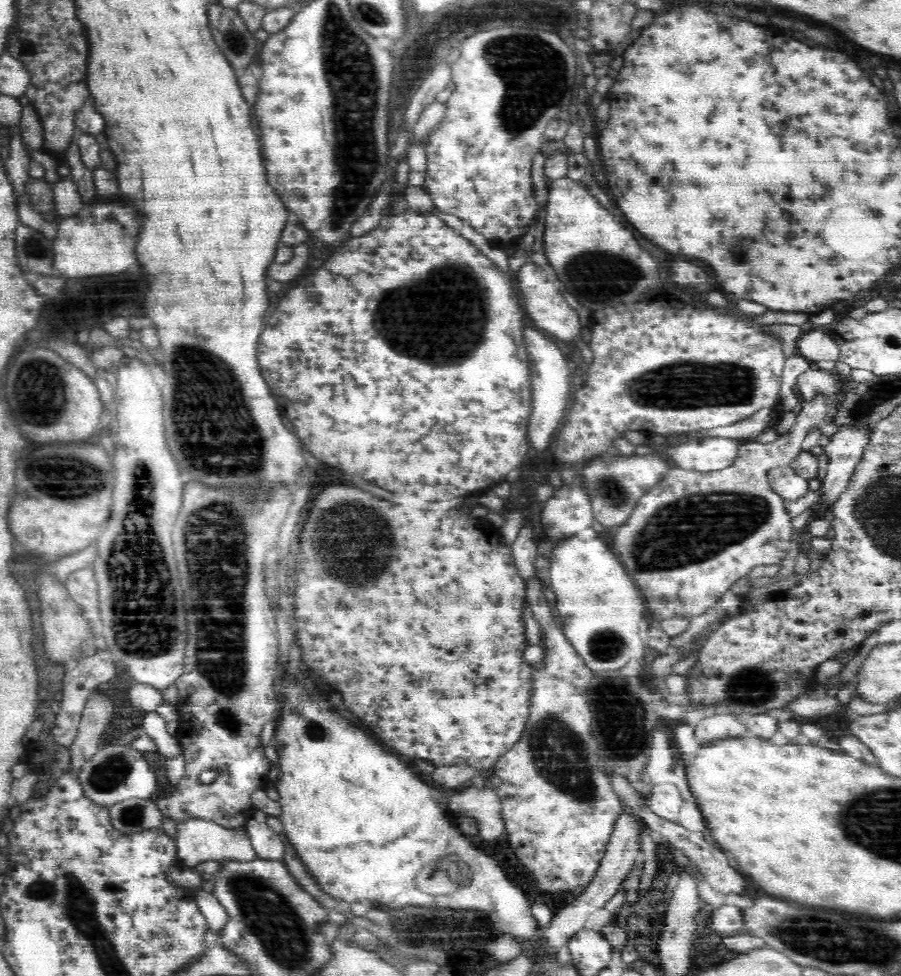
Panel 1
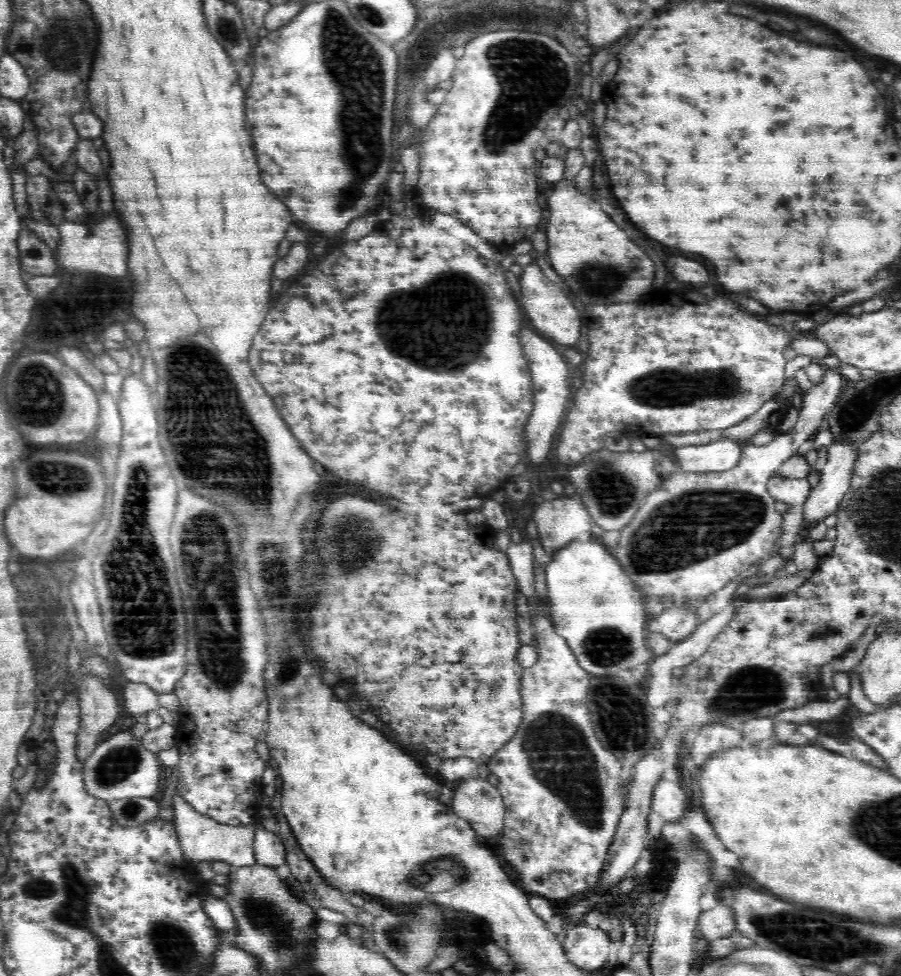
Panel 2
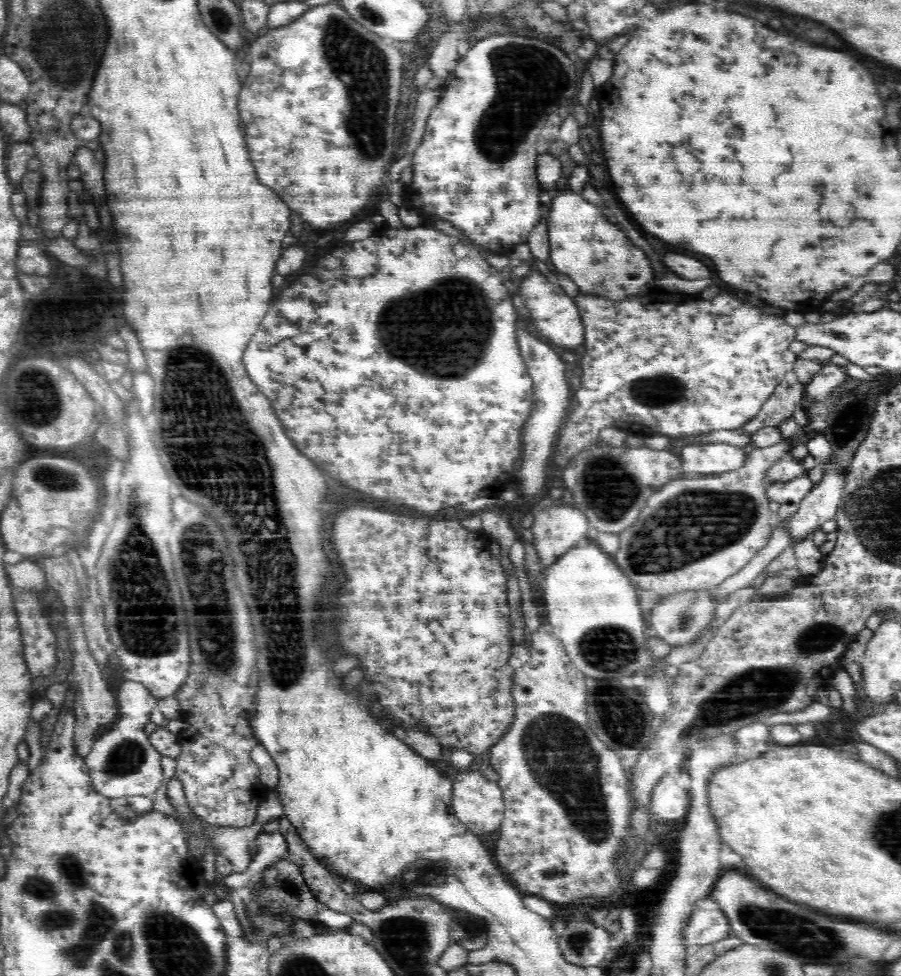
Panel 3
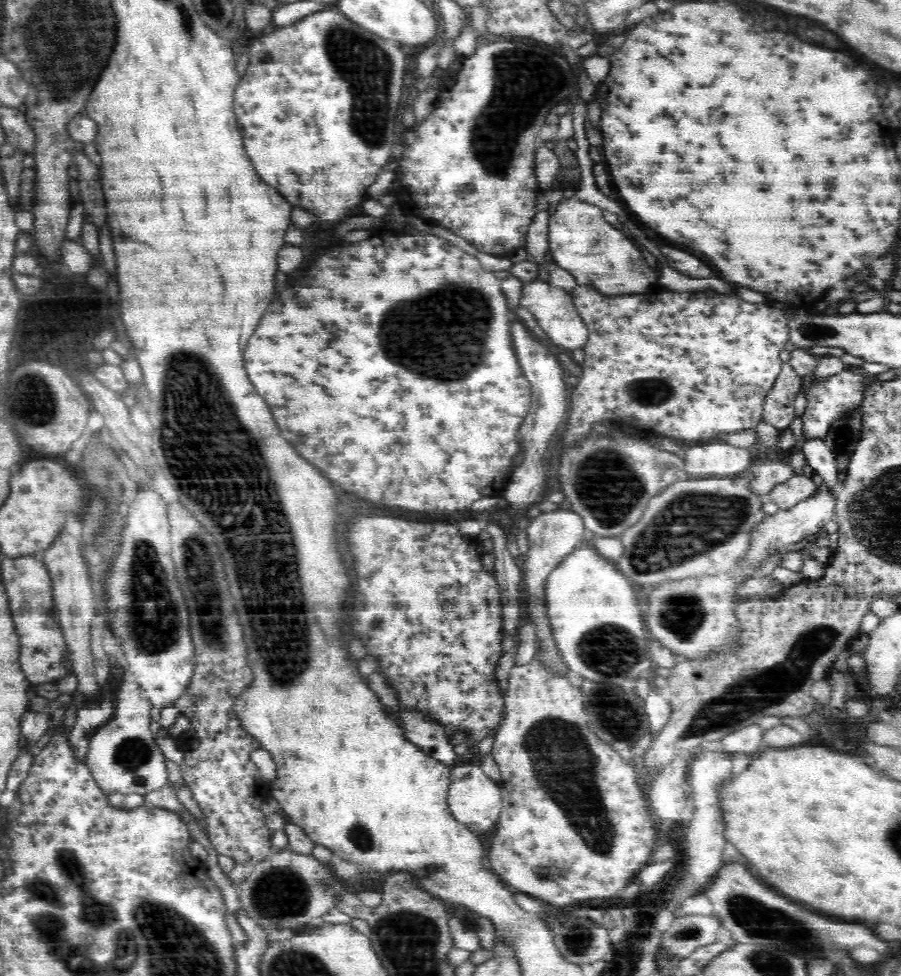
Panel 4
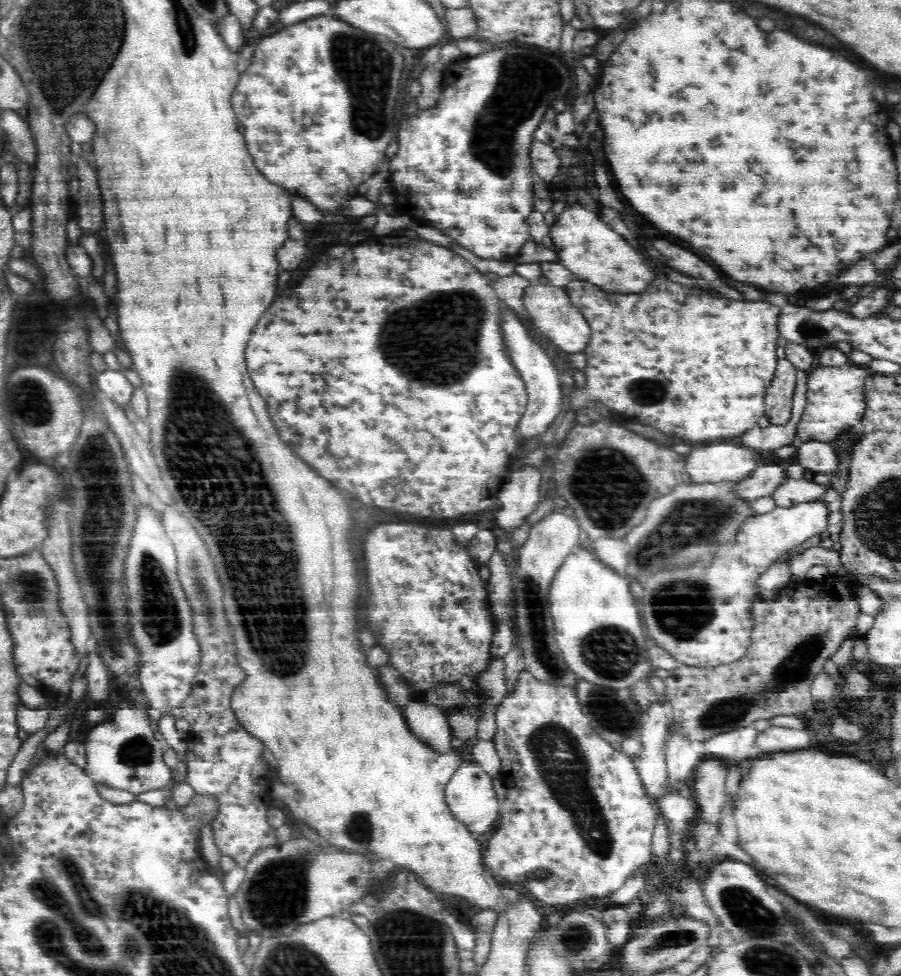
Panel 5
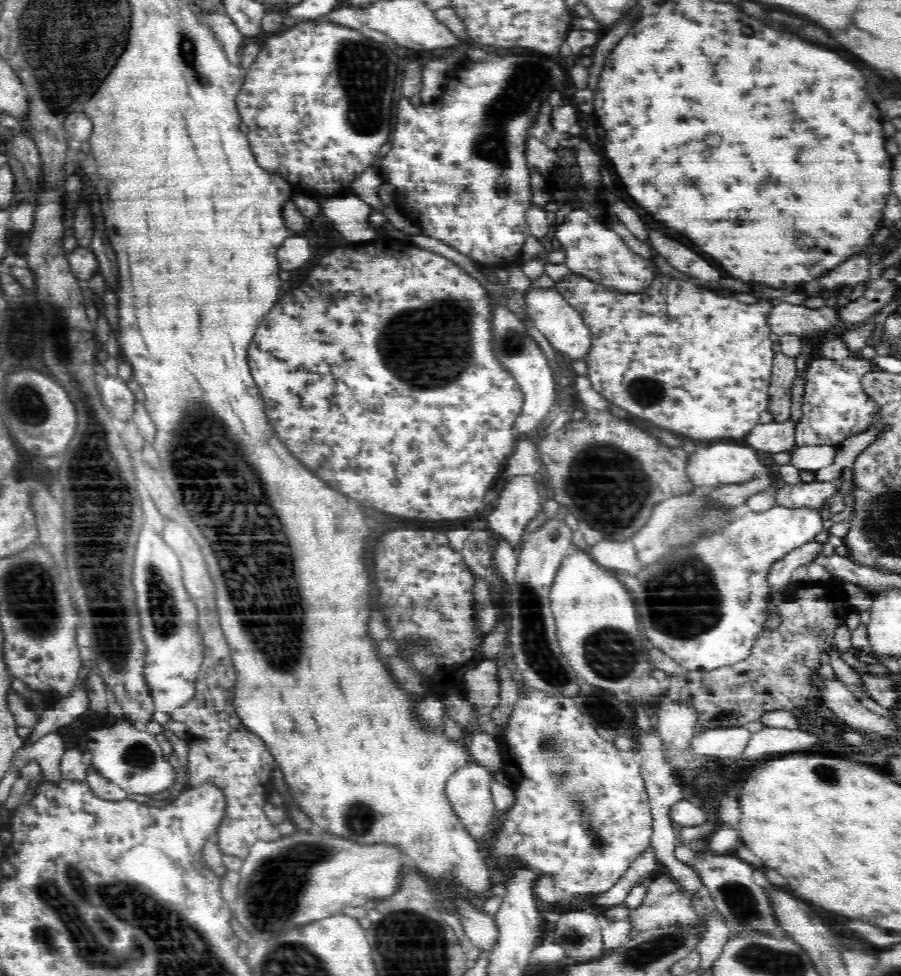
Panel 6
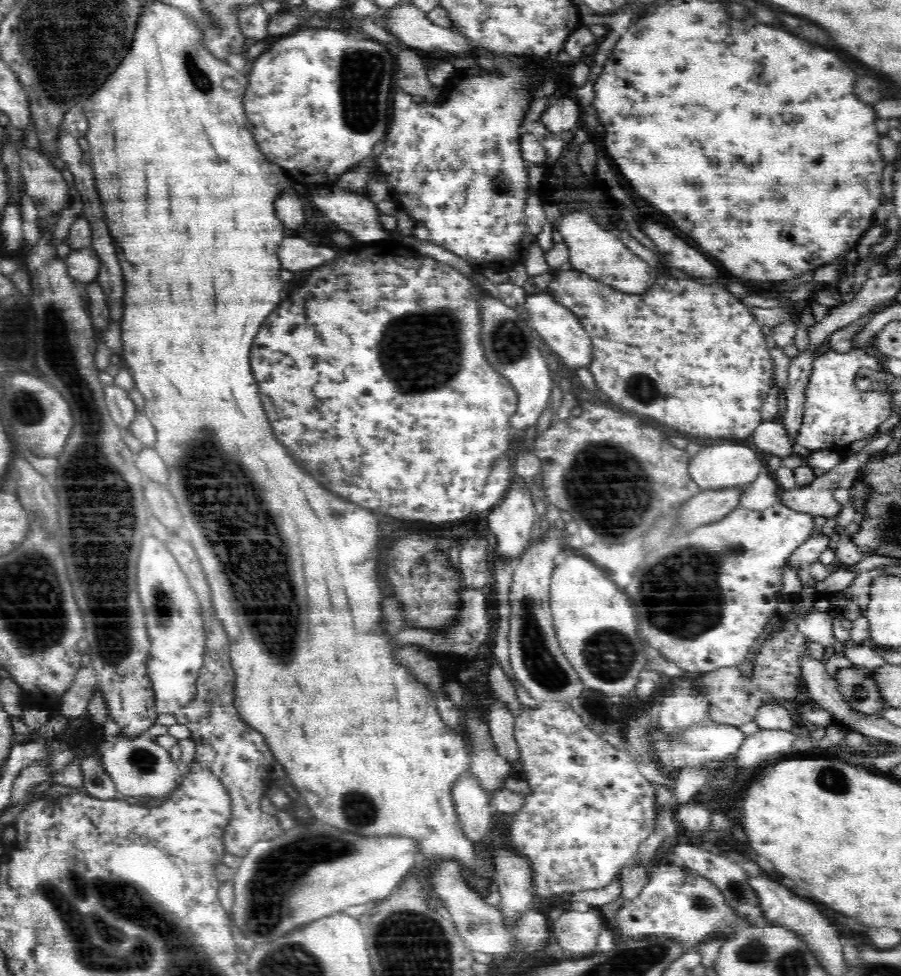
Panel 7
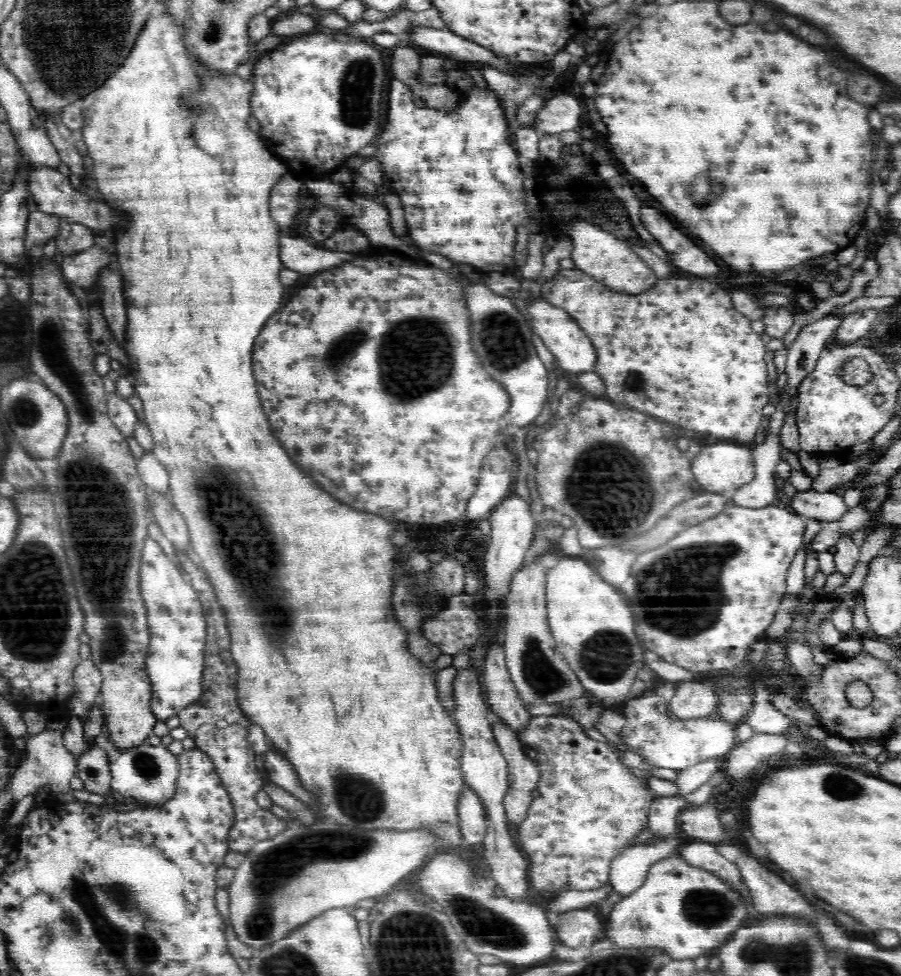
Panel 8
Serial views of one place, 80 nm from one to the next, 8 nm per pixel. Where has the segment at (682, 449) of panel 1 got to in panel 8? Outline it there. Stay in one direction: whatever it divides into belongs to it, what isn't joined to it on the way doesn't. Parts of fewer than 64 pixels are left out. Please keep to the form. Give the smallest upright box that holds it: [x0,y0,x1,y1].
[691,442,755,494]

